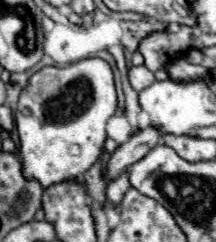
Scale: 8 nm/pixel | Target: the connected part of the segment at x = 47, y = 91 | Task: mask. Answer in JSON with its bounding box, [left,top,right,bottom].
[16,59,116,189]

